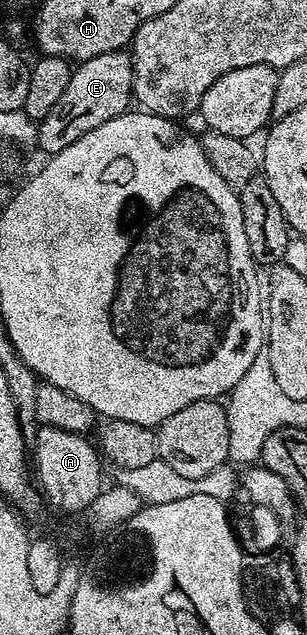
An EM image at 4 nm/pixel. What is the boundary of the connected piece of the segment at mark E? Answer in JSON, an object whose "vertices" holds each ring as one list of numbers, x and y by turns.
{"vertices":[[118,51,107,55,95,55,95,59,80,62,70,72,67,88,59,103,37,126,37,144,40,152,52,155,71,147,75,139,95,131,107,119,115,119,126,112,133,101,133,59,128,52]]}

